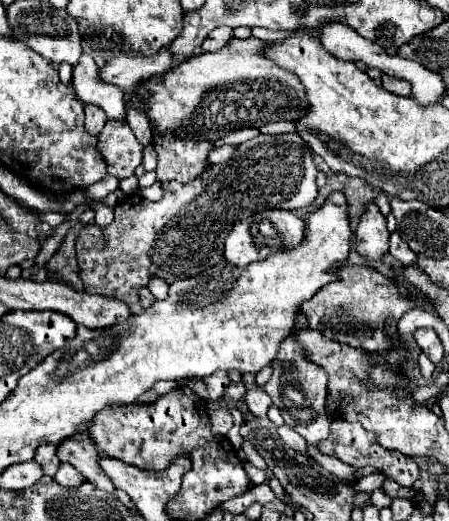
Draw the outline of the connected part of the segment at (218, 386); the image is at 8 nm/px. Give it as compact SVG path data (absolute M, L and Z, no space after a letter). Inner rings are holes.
M223 370L215 371L210 377L204 377L206 387L208 387L208 398L216 400L224 395L224 389L230 384L231 380L228 373Z

